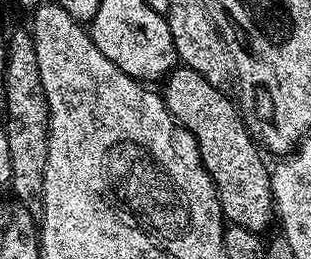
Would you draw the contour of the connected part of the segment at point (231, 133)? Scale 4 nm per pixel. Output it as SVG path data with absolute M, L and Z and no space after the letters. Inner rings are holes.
M176 66L167 73L161 84L161 95L171 117L195 136L201 162L217 190L224 221L245 230L266 233L275 216L271 174L268 165L263 165L259 157L260 145L243 124L236 101L232 97L230 100L224 89L209 86L197 70L182 66Z

